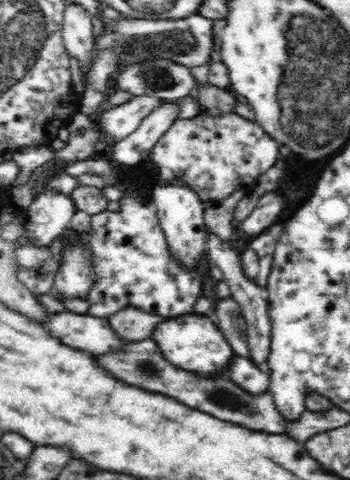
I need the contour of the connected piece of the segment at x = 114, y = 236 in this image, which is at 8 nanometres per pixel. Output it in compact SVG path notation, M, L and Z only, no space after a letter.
M125 194L120 201L119 212L105 209L91 215L91 226L93 226L91 232L79 232L81 244L87 246L86 260L93 272L92 286L88 288L88 294L83 298L89 304L88 314L99 318L110 317L126 306L135 306L143 312L169 319L193 312L195 302L202 296L204 278L201 272L179 266L174 252L170 250L158 214L149 208L149 204L145 206Z

